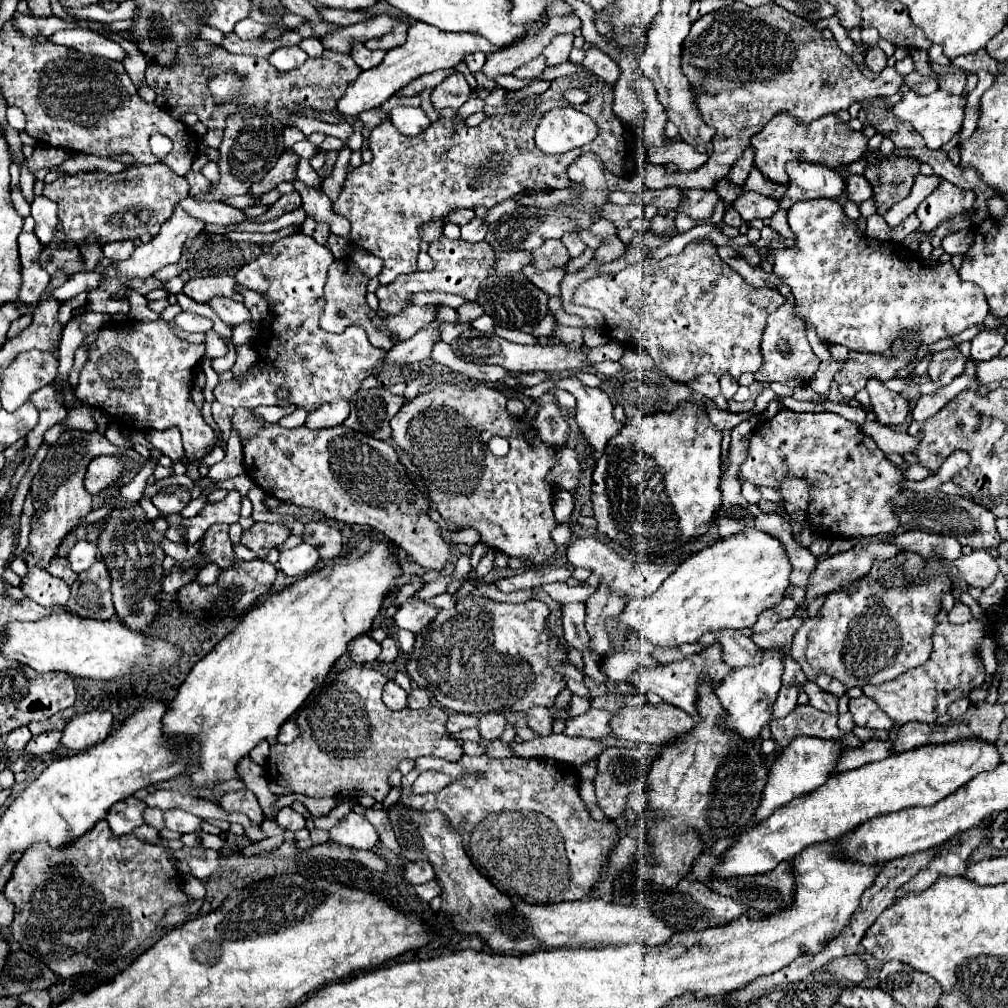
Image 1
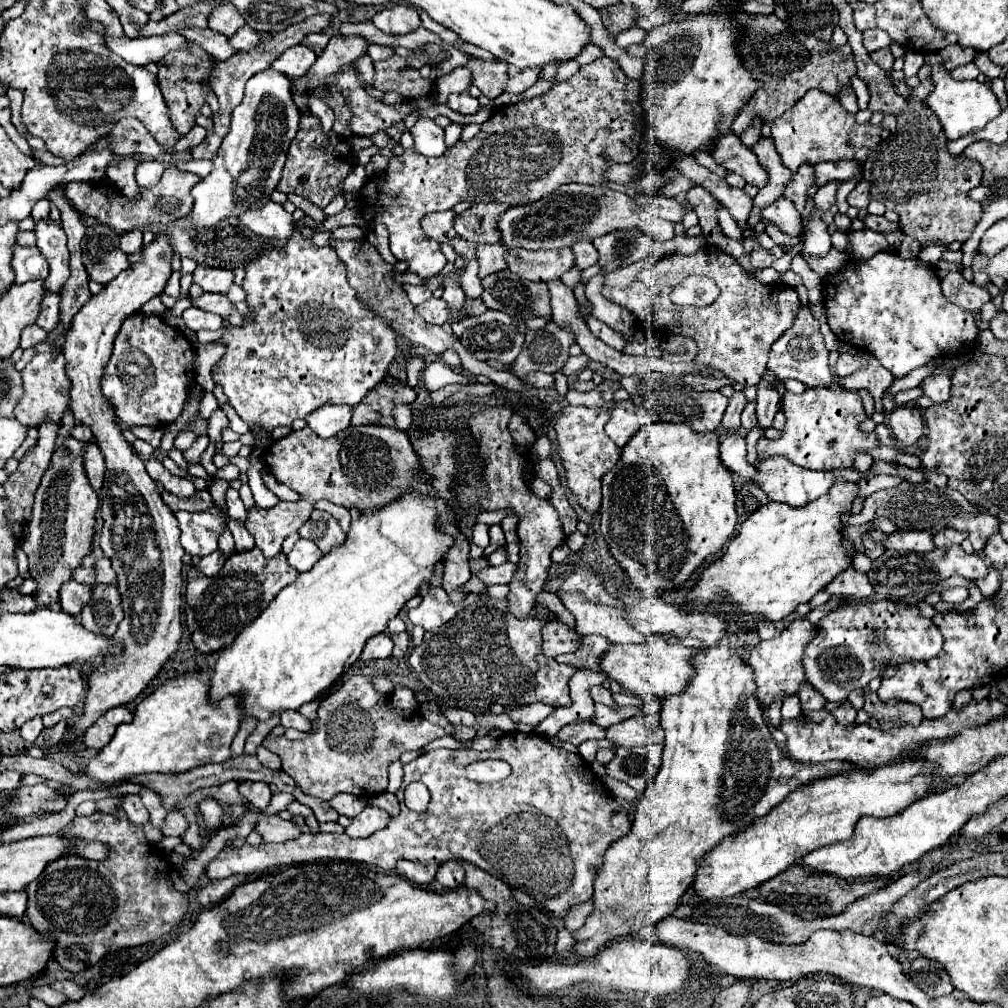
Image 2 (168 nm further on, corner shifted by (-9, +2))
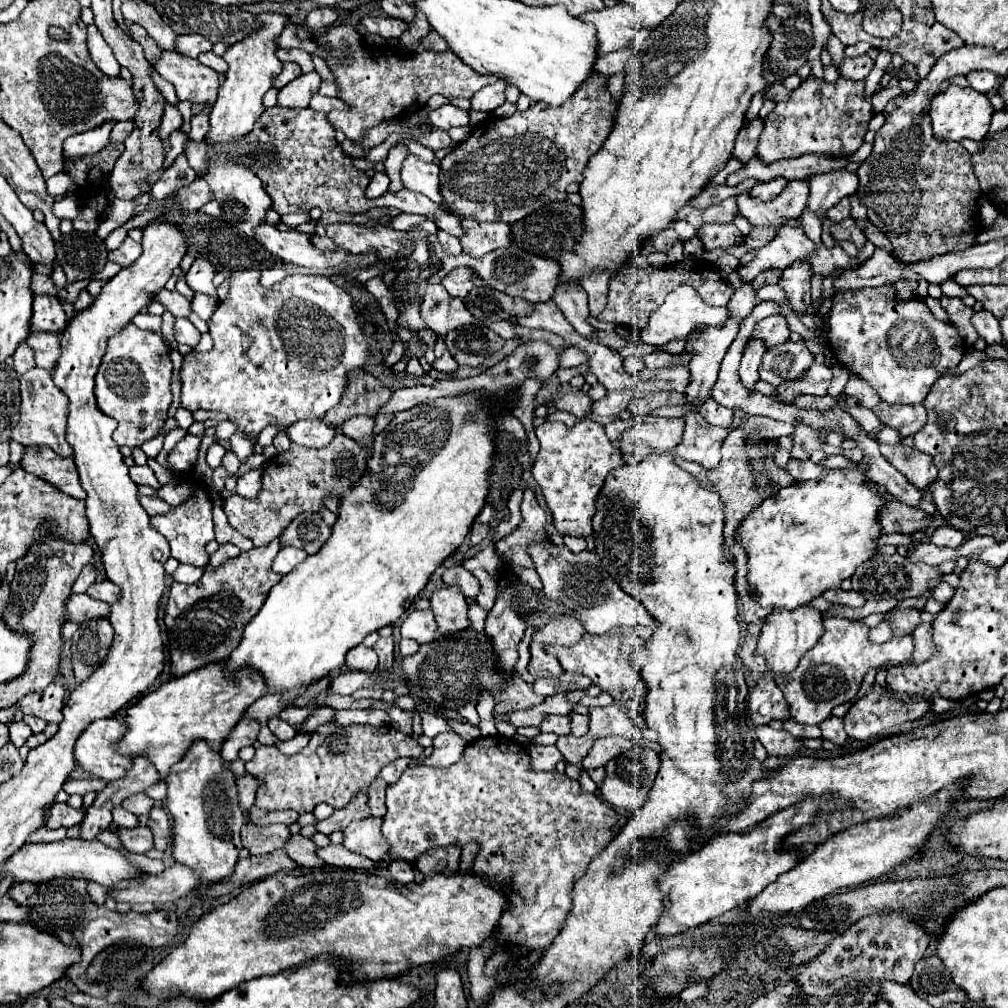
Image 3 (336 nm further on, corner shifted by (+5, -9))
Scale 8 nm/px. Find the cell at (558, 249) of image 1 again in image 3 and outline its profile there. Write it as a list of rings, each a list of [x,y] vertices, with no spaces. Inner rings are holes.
[[[499,248],[493,250],[481,258],[471,258],[467,254],[459,254],[459,256],[443,256],[443,270],[449,272],[457,266],[473,266],[473,270],[477,272],[477,276],[491,288],[501,290],[509,296],[519,296],[525,298],[529,302],[547,302],[551,300],[555,286],[559,282],[559,274],[561,274],[561,266],[559,262],[549,262],[549,258],[537,258],[529,252],[517,252],[513,248]]]

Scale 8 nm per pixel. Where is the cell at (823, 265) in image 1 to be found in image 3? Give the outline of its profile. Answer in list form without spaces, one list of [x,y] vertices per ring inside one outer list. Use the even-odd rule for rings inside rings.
[[[891,284],[845,290],[833,296],[827,318],[829,346],[835,358],[861,376],[889,404],[917,404],[945,368],[955,368],[965,346],[955,326],[937,320],[923,300],[897,300]]]

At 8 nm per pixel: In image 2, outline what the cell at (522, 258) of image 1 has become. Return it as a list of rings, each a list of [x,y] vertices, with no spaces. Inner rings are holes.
[[[479,245],[477,247],[477,259],[479,259],[479,277],[487,277],[495,271],[501,271],[507,267],[503,255],[507,253],[505,245]]]

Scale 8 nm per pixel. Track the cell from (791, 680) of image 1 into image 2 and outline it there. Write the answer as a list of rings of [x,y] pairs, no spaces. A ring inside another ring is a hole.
[[[803,683],[801,689],[799,689],[799,699],[801,699],[801,709],[803,711],[819,711],[819,709],[825,709],[825,699],[823,695],[819,695],[819,691],[813,691],[811,685]]]

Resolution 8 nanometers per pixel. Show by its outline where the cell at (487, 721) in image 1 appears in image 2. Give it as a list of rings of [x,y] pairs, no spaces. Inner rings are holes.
[[[531,703],[531,705],[523,705],[513,709],[509,715],[515,723],[525,723],[525,725],[537,725],[541,723],[547,715],[553,713],[551,705],[543,705],[543,703]]]

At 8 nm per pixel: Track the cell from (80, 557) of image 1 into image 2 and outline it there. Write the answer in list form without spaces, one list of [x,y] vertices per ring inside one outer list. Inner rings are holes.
[[[107,557],[97,561],[97,581],[103,583],[103,585],[109,585],[109,583],[115,585],[117,583],[117,575],[115,575],[115,571],[113,571],[113,567],[111,567]]]

